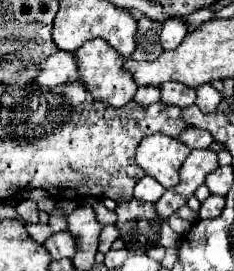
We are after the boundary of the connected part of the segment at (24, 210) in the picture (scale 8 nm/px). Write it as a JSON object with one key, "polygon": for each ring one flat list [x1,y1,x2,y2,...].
{"polygon":[[22,200,16,206,16,210,24,222,38,222,38,208,36,208,34,200]]}

